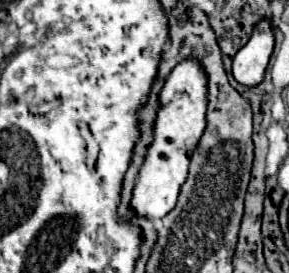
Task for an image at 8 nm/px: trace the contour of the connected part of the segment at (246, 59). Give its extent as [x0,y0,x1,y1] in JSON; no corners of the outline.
[233,24,273,86]

